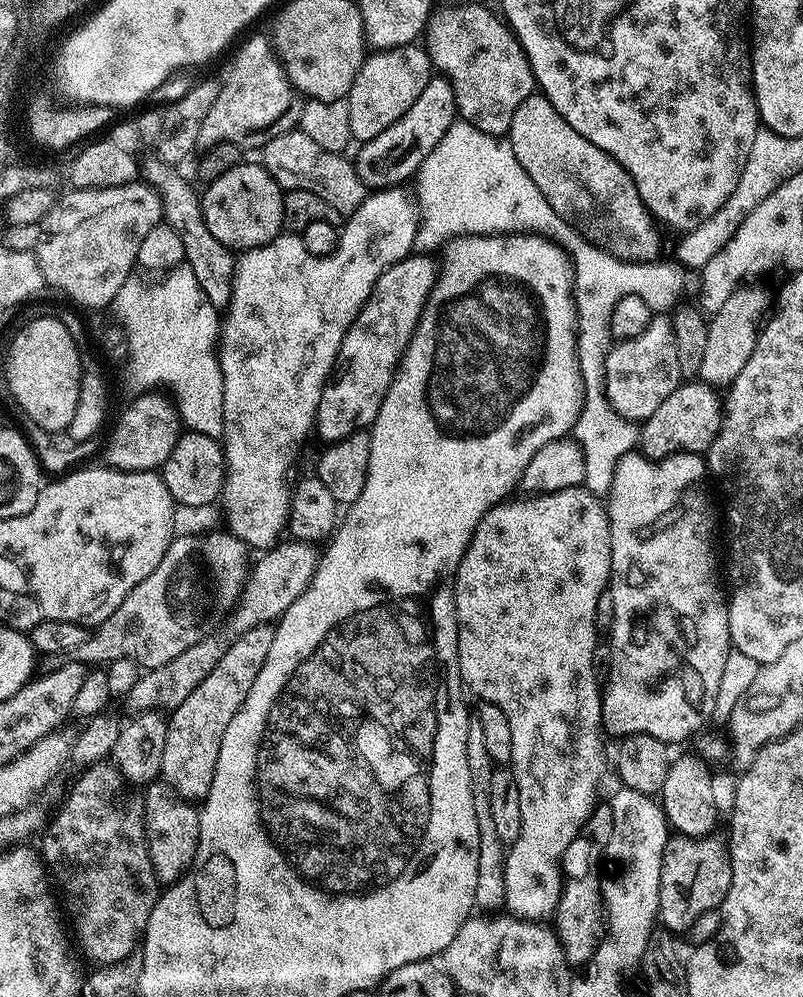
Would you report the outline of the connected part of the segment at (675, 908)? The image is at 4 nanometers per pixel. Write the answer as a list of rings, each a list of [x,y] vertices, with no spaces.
[[[669,835],[662,854],[662,874],[660,875],[660,915],[661,925],[665,924],[672,932],[687,933],[692,922],[706,911],[719,909],[724,903],[732,881],[732,859],[728,856],[728,844],[715,840],[715,835],[681,836]]]

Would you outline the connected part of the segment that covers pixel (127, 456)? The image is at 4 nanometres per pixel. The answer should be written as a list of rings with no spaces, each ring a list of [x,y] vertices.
[[[140,394],[117,418],[108,436],[108,445],[104,448],[103,463],[120,472],[150,472],[159,469],[166,458],[170,458],[170,450],[174,450],[180,435],[182,425],[175,407],[163,395]]]

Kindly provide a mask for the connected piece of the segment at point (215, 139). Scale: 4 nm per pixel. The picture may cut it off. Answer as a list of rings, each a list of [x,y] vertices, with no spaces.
[[[252,36],[237,50],[228,73],[222,76],[218,99],[198,130],[197,149],[207,150],[219,144],[236,144],[241,150],[263,149],[270,138],[293,131],[299,125],[301,107],[301,97],[288,83],[269,37]]]

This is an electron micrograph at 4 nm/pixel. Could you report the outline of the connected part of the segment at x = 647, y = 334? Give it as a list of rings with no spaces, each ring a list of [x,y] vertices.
[[[664,314],[653,315],[650,326],[646,326],[638,338],[613,343],[606,360],[604,388],[616,412],[633,422],[642,422],[650,418],[650,414],[654,414],[660,403],[680,385],[680,369],[670,366],[670,349],[673,344],[672,322]]]

